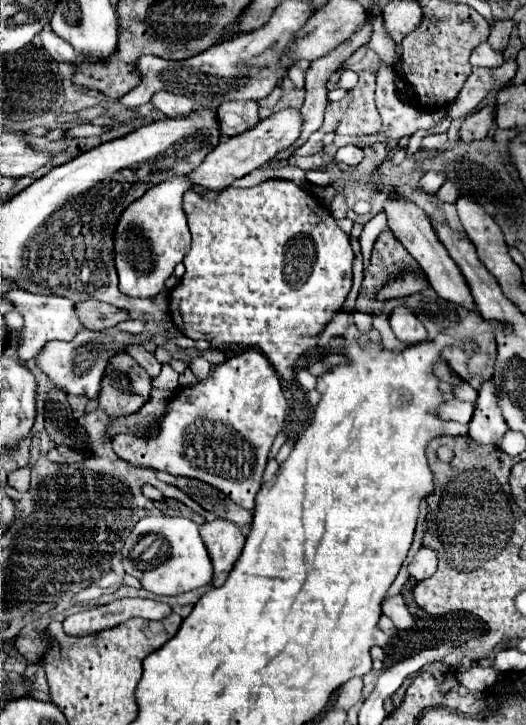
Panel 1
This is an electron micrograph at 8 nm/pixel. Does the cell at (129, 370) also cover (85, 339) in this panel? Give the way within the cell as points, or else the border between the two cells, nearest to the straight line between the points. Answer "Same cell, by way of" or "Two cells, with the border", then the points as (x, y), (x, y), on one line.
Two cells, with the border (96, 400), (99, 396), (100, 384), (103, 383), (104, 372), (107, 371), (107, 365), (115, 355), (119, 355), (119, 353), (126, 350)

